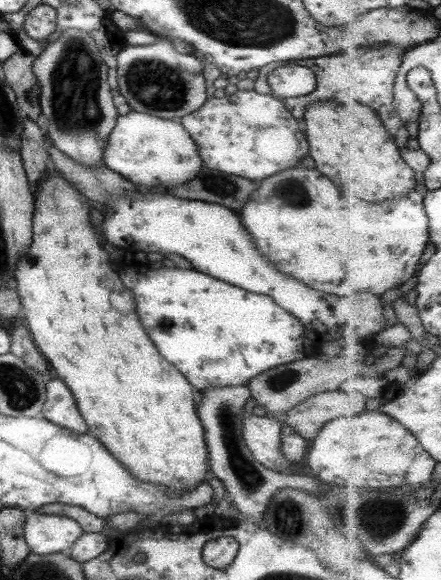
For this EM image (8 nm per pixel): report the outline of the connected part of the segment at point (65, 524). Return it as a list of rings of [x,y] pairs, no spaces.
[[[30,510],[26,511],[25,516],[23,538],[29,553],[67,553],[83,533],[76,521],[57,512],[42,513]]]

